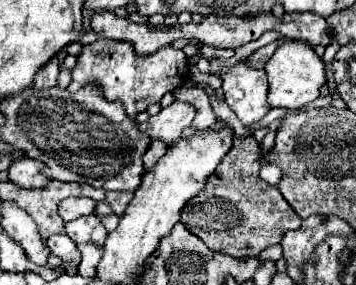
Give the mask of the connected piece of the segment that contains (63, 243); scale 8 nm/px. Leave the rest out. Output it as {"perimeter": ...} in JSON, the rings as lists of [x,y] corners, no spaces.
{"perimeter":[[[55,234],[55,236],[51,236],[51,240],[47,240],[47,246],[49,246],[51,252],[53,252],[57,258],[61,258],[65,264],[73,264],[75,268],[79,266],[81,254],[79,254],[77,246],[71,242],[69,236],[65,236],[65,234]]]}

